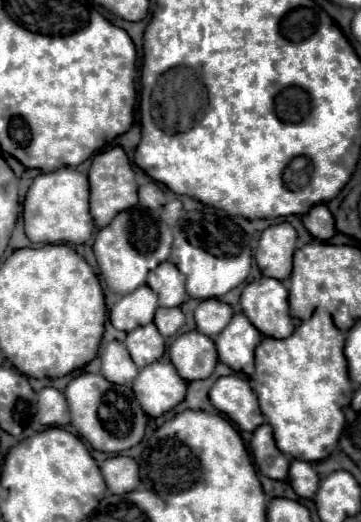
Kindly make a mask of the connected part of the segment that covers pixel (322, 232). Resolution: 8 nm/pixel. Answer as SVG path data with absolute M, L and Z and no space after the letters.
M315 205L309 213L305 213L303 225L313 237L317 237L321 241L327 241L335 235L335 221L325 205Z

